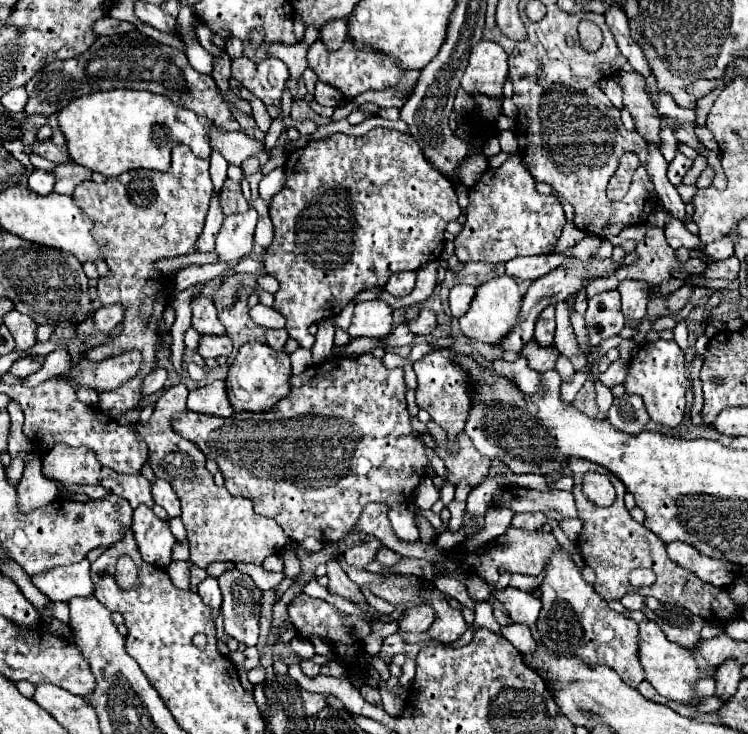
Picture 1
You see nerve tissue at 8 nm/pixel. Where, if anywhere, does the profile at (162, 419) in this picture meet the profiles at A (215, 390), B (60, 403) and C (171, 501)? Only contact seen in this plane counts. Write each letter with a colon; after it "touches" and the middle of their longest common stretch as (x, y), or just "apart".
A: touches (186, 401)
B: touches (146, 445)
C: touches (174, 492)

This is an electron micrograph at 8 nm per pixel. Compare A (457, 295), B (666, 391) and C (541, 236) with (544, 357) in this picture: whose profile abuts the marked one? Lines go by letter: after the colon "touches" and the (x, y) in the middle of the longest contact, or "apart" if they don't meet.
A: apart
B: apart
C: apart

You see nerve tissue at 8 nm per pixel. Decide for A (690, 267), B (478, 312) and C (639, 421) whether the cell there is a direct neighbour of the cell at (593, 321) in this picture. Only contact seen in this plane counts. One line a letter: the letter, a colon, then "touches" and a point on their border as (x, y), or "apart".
A: touches (602, 291)
B: apart
C: apart

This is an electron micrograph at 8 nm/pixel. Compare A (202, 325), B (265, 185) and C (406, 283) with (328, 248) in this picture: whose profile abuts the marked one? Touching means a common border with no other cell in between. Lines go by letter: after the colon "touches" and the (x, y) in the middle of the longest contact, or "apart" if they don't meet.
A: apart
B: touches (283, 185)
C: touches (397, 271)

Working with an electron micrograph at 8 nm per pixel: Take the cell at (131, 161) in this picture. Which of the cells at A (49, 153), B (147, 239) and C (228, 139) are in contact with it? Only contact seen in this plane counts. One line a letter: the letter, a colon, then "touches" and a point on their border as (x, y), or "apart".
A: touches (68, 151)
B: touches (169, 162)
C: touches (209, 138)

